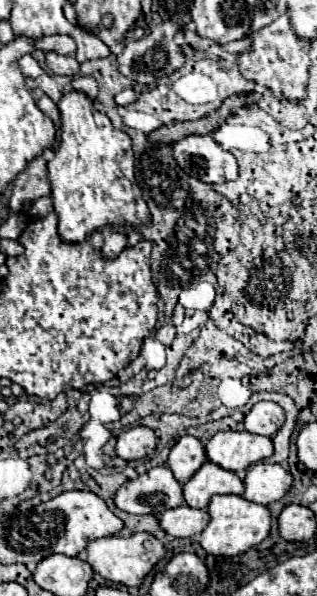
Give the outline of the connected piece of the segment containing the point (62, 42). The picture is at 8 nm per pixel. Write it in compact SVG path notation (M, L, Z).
M52 35L52 37L40 37L36 41L36 47L44 53L48 51L54 51L58 55L68 55L68 57L74 57L76 55L76 43L70 35Z

